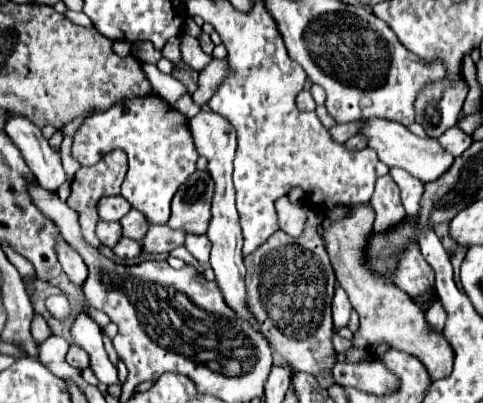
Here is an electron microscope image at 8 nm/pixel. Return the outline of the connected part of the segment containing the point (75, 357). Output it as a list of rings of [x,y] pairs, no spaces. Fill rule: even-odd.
[[[70,346],[70,350],[68,350],[68,354],[66,354],[66,362],[70,364],[70,366],[74,366],[74,368],[88,368],[88,356],[86,356],[86,352],[82,350],[82,348],[78,348],[78,346]]]

